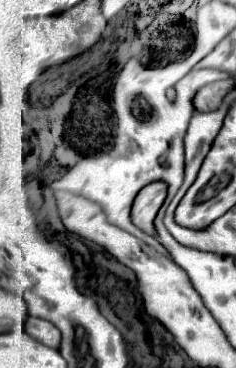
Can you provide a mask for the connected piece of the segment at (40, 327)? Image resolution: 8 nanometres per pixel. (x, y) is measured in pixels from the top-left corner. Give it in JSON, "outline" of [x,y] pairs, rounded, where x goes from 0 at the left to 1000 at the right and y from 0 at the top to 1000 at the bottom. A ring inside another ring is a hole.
{"outline":[[[123,861],[123,867],[114,867],[114,905],[123,905],[140,921],[157,921],[157,927],[208,938],[208,943],[233,943],[233,948],[242,948],[250,932],[258,932],[258,899],[250,899],[225,878],[208,878],[208,872],[191,872],[191,867]]]}

